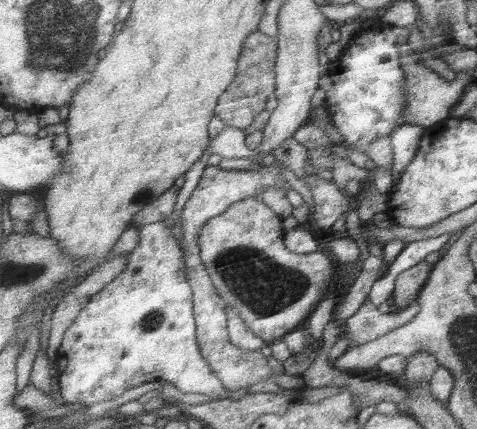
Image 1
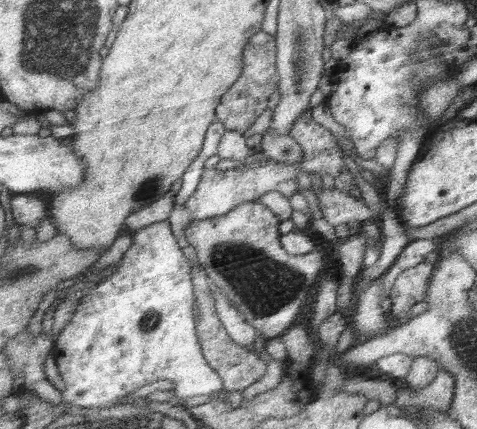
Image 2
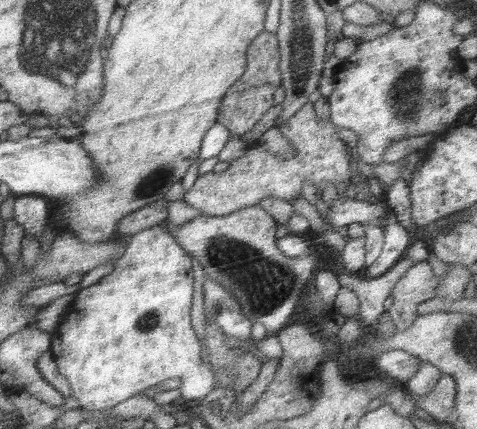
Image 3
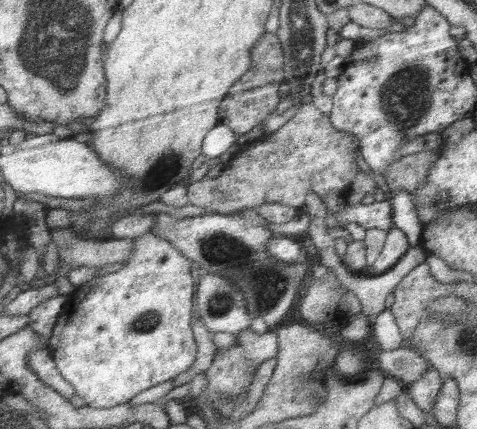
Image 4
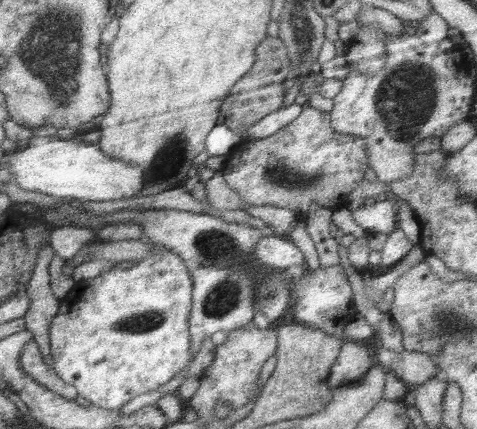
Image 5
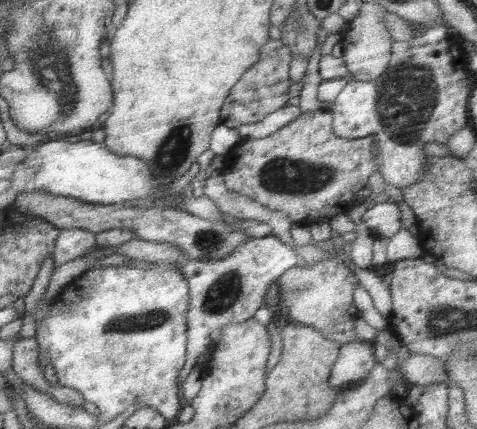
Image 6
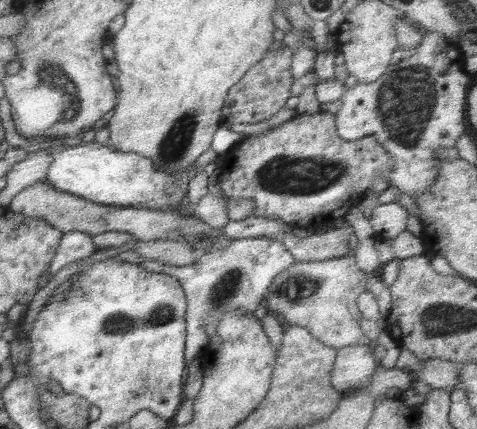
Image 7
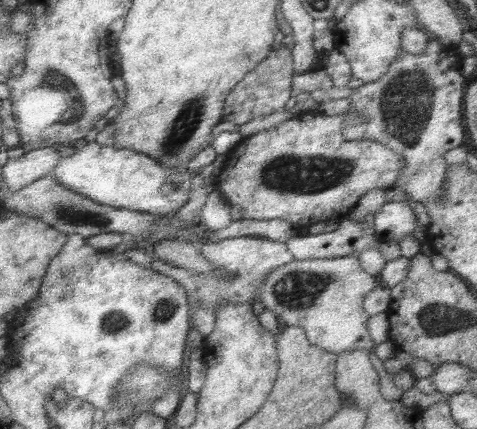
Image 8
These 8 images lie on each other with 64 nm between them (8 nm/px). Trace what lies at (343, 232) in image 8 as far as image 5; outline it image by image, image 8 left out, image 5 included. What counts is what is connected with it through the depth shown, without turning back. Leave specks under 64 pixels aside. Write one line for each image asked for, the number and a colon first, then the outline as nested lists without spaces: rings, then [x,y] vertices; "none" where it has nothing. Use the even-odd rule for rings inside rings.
5: [[[215,172],[213,178],[205,182],[205,190],[209,196],[209,202],[213,208],[219,210],[245,210],[247,214],[261,218],[265,224],[271,224],[275,228],[275,236],[287,238],[287,222],[293,218],[293,212],[289,208],[277,208],[277,206],[243,206],[239,194],[229,188],[223,180],[223,172]]]
6: [[[213,170],[213,174],[205,180],[203,196],[205,196],[205,198],[211,198],[223,214],[237,216],[237,218],[243,218],[243,220],[257,220],[257,222],[269,224],[269,226],[271,226],[271,230],[273,230],[273,236],[277,236],[285,246],[293,246],[293,248],[297,250],[299,266],[301,266],[301,268],[303,268],[303,266],[313,266],[313,264],[317,264],[317,262],[321,262],[321,260],[323,260],[323,250],[321,250],[321,248],[315,248],[315,246],[313,246],[313,240],[311,240],[311,244],[309,244],[309,246],[305,246],[305,248],[297,248],[297,244],[295,244],[295,242],[293,242],[293,238],[291,238],[289,222],[287,222],[287,214],[285,214],[285,212],[279,212],[279,210],[271,212],[271,210],[269,210],[269,208],[265,208],[263,204],[259,204],[259,202],[255,202],[255,200],[251,200],[251,198],[247,198],[247,196],[241,196],[241,194],[237,194],[237,192],[229,190],[229,188],[225,186],[225,178],[223,178],[223,172],[221,172],[221,170]]]
7: [[[345,222],[339,230],[327,230],[323,236],[307,236],[307,238],[297,238],[291,232],[283,230],[279,234],[281,244],[293,254],[295,264],[303,262],[323,262],[323,260],[333,260],[333,258],[343,258],[347,256],[347,236],[355,234],[353,228]]]

